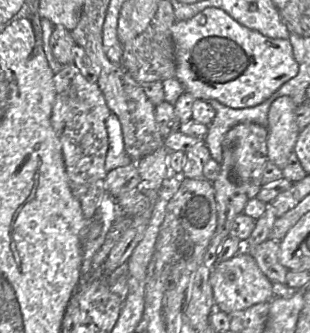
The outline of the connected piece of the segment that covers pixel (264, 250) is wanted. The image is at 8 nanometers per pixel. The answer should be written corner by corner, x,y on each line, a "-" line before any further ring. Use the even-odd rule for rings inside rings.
269,238
255,247
243,249
243,251
247,251
256,260
259,268
269,280
273,283
285,284
290,270
278,259
279,242

